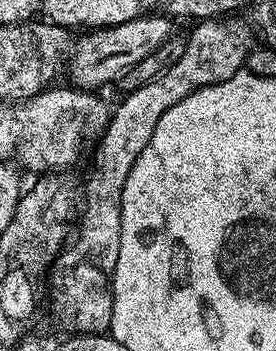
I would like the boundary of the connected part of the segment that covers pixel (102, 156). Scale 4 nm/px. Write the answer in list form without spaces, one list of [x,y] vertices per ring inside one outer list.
[[[201,19],[196,22],[193,34],[185,41],[185,50],[179,59],[163,71],[155,79],[143,83],[143,87],[130,89],[124,94],[118,109],[112,110],[109,126],[100,134],[101,146],[93,157],[93,170],[83,185],[83,208],[79,213],[81,226],[76,226],[75,236],[62,248],[61,252],[53,258],[51,268],[48,270],[49,285],[53,288],[53,317],[62,325],[64,332],[74,334],[104,334],[111,323],[113,310],[113,268],[119,259],[119,231],[121,230],[121,204],[123,203],[123,187],[127,183],[127,175],[131,175],[131,167],[135,167],[135,159],[143,155],[143,147],[151,143],[151,135],[155,131],[155,123],[163,119],[163,115],[175,103],[183,103],[187,95],[199,91],[208,85],[223,83],[235,74],[242,72],[247,46],[245,37],[237,29],[224,29],[222,22],[217,19]]]

